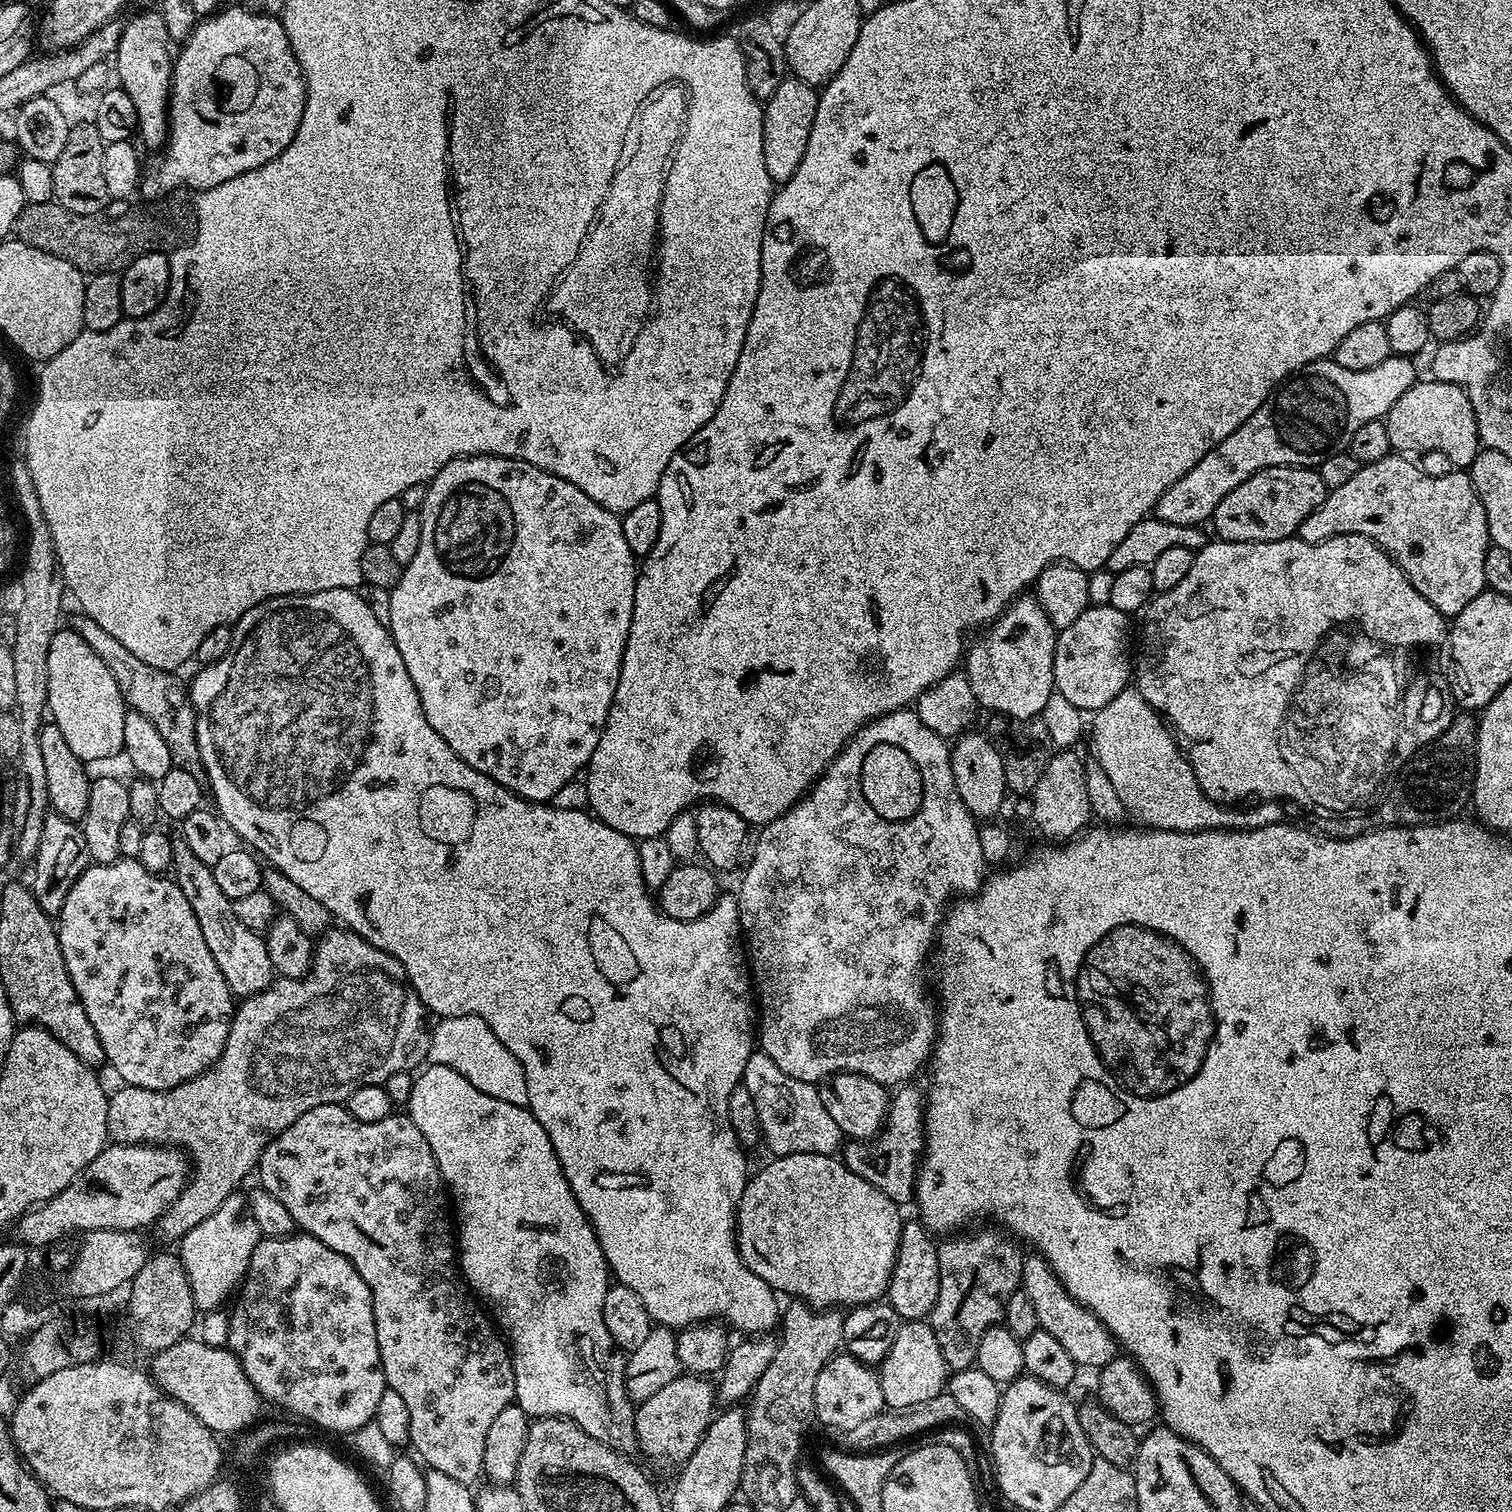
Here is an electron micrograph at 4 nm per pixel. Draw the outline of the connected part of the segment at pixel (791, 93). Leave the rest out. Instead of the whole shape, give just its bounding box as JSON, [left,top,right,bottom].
[762,78,819,185]

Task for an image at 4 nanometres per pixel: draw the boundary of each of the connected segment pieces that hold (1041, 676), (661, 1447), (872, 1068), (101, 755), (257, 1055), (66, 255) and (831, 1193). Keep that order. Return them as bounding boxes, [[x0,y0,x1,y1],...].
[[966,594,1058,720],[634,1374,717,1466],[738,710,986,1086],[46,630,126,762],[106,926,430,1242],[15,198,196,274],[736,1152,901,1310]]

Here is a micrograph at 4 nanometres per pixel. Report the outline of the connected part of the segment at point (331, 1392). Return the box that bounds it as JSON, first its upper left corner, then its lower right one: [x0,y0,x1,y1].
[227,1234,385,1434]

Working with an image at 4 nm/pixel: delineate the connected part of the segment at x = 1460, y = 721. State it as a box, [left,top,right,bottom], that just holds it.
[1379,714,1477,828]

